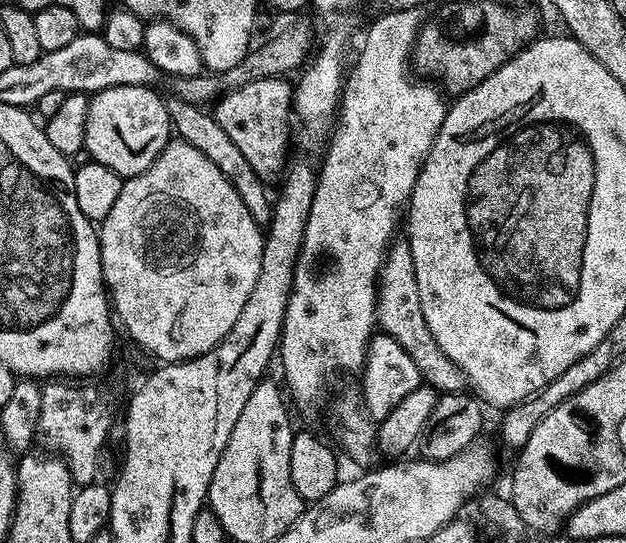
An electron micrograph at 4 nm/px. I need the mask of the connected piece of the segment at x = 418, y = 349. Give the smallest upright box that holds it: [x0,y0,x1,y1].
[369,256,456,390]

